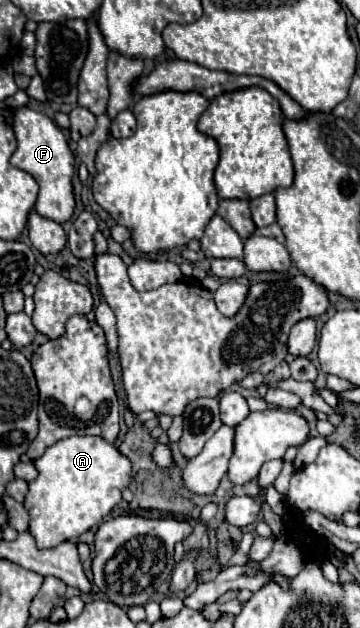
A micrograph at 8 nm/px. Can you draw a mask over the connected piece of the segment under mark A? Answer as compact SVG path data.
M70 436L64 438L44 452L42 458L34 462L38 470L38 478L30 482L30 490L26 494L26 510L30 512L30 534L36 538L40 548L54 548L64 540L78 538L88 532L92 526L100 524L100 520L112 512L116 504L122 500L122 490L130 486L132 480L132 462L124 456L112 442L100 436Z

